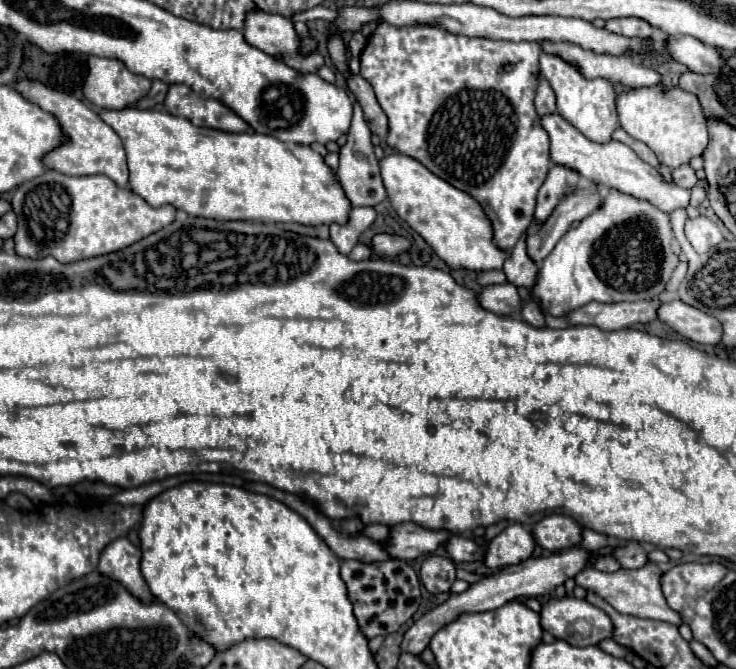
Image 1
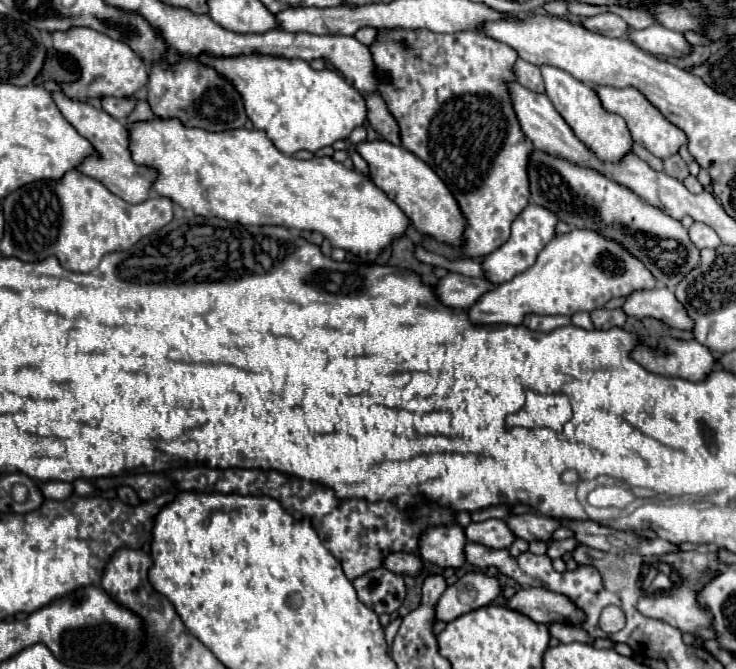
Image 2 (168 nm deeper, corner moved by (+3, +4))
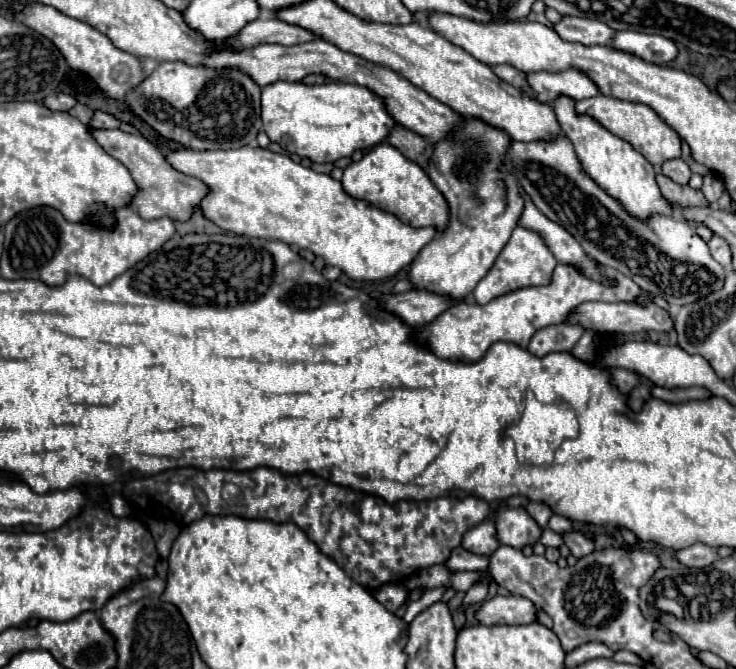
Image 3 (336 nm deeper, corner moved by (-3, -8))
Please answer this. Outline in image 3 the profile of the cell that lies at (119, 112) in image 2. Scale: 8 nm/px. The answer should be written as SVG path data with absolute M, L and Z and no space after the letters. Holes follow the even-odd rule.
M95 112L95 116L93 116L89 126L91 128L119 128L121 122L115 116L107 114L107 112Z

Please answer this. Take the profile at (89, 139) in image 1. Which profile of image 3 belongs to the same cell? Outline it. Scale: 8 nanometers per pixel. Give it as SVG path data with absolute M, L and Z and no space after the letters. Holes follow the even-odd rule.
M91 128L89 132L95 138L95 142L109 156L117 158L131 172L131 178L137 184L137 194L131 198L131 208L135 208L141 218L153 220L153 218L169 216L171 220L185 222L197 210L199 200L207 194L207 186L201 180L185 176L185 174L177 172L175 168L171 168L167 164L165 156L143 136L133 136L133 134L127 134L119 128L115 128L115 130Z

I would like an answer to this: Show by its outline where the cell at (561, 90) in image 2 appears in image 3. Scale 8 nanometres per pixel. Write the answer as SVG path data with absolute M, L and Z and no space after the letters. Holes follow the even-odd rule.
M563 94L557 96L553 100L553 110L557 114L561 130L573 142L575 152L577 152L585 172L609 196L615 196L623 204L623 208L627 208L629 214L637 216L639 220L645 220L649 214L665 214L665 216L673 214L669 202L659 192L659 186L655 182L653 166L647 162L647 158L641 152L637 152L629 142L611 134L595 118L591 118L587 114L577 114L575 100L569 98L569 96L563 96Z

